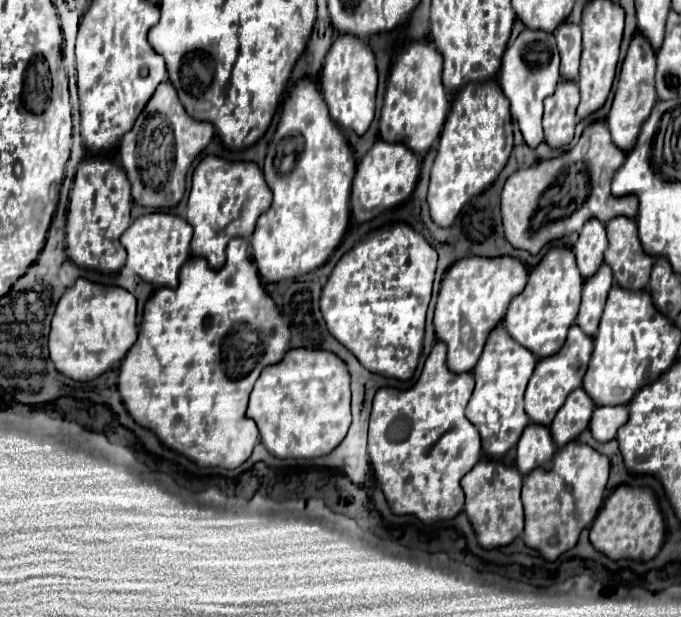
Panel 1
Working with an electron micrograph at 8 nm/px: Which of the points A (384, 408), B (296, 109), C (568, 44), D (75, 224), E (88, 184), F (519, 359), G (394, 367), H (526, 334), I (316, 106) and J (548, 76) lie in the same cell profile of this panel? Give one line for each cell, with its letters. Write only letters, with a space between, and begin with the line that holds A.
A
B I
C
D E
F
G
H
J

